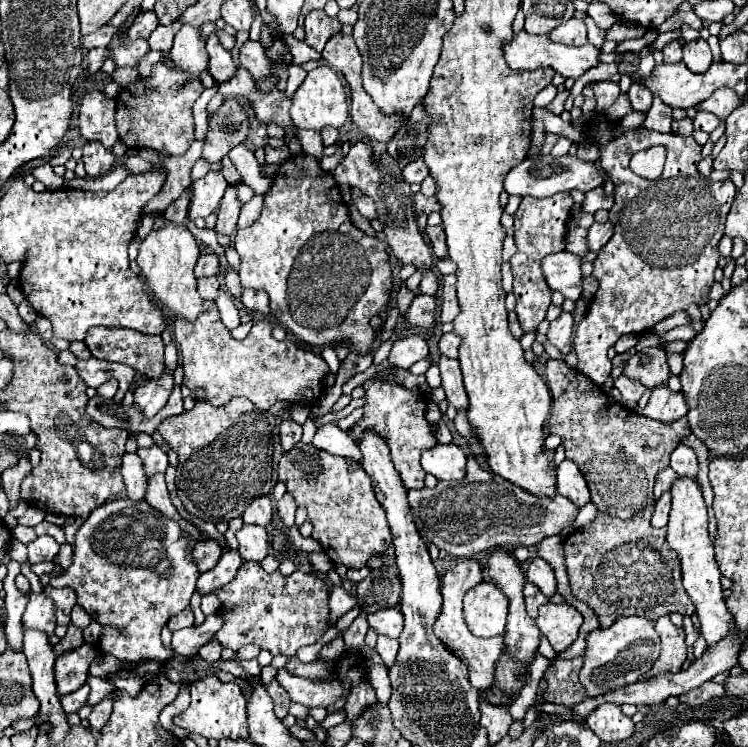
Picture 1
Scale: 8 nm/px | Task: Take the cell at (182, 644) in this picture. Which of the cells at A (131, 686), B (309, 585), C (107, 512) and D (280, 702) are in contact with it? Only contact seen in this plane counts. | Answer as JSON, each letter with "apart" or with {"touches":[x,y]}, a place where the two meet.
{"A":"apart","B":{"touches":[222,624]},"C":{"touches":[173,649]},"D":"apart"}

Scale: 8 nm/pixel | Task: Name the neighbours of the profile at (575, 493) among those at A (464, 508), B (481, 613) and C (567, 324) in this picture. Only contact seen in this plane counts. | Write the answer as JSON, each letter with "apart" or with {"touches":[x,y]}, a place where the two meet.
{"A":{"touches":[569,499]},"B":"apart","C":"apart"}

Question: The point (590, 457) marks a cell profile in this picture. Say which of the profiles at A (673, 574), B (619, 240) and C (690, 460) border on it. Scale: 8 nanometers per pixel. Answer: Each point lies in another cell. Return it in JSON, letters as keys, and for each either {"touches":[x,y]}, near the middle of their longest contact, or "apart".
{"A":{"touches":[627,517]},"B":{"touches":[588,377]},"C":{"touches":[672,452]}}

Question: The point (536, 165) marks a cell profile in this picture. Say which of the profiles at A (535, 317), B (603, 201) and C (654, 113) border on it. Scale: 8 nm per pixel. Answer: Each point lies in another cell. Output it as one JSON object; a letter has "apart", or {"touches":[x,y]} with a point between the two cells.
{"A":{"touches":[545,196]},"B":{"touches":[593,188]},"C":"apart"}

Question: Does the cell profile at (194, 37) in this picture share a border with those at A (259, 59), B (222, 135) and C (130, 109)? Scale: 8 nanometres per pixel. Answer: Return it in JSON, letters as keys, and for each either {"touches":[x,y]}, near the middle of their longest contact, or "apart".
{"A":"apart","B":"apart","C":{"touches":[188,72]}}

